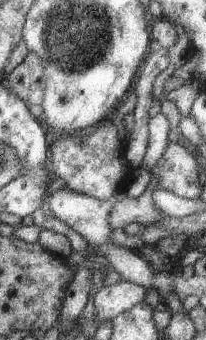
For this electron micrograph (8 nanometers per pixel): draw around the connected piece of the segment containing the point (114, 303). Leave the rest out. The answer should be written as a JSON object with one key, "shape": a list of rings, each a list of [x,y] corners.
{"shape":[[[124,280],[120,284],[104,285],[92,298],[96,323],[112,321],[115,316],[129,308],[144,303],[146,293],[147,290],[143,286]]]}

